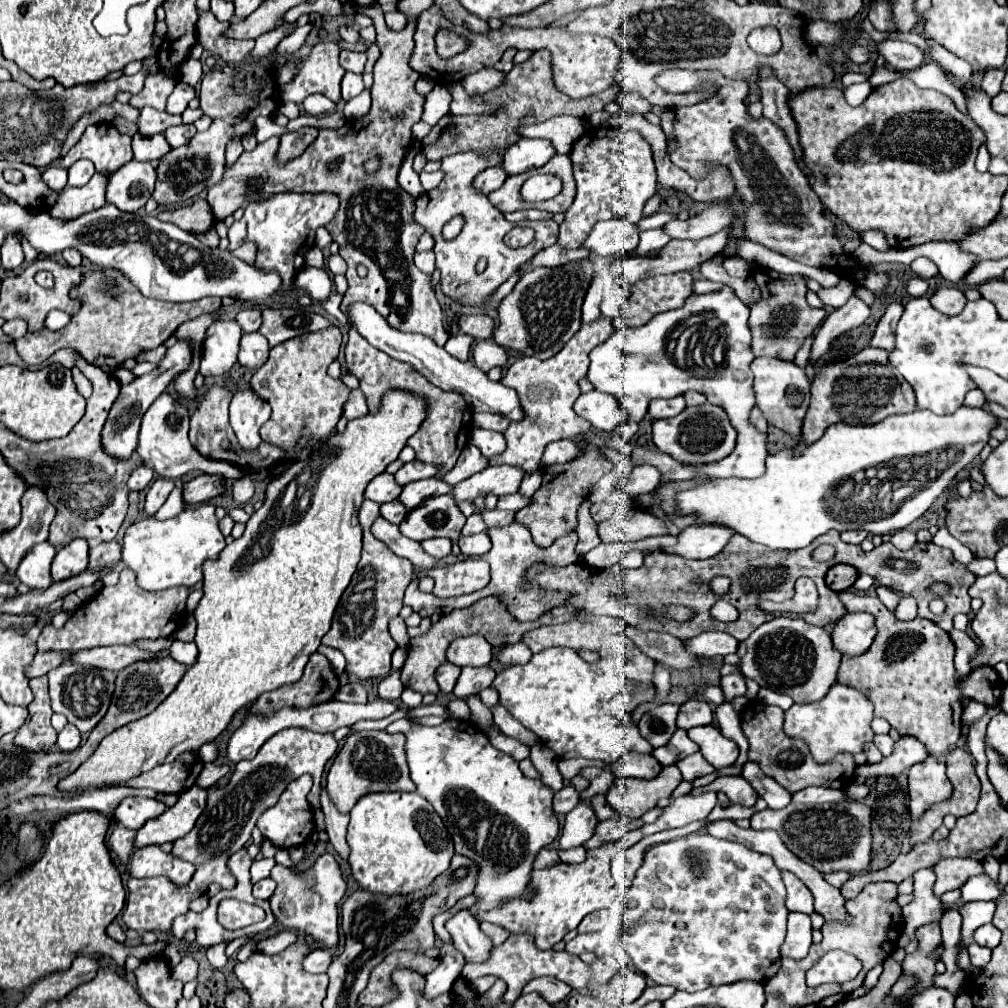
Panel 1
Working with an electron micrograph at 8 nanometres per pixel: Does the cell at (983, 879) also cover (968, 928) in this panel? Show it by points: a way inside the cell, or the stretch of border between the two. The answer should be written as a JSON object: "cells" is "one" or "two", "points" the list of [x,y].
{"cells":"two","points":[[959,910],[960,908],[962,908],[962,906],[968,905],[970,902],[997,900]]}

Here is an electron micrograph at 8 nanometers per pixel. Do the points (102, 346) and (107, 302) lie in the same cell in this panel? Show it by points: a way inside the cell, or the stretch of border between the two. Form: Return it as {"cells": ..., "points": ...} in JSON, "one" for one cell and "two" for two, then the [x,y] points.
{"cells":"one","points":[[111,325]]}

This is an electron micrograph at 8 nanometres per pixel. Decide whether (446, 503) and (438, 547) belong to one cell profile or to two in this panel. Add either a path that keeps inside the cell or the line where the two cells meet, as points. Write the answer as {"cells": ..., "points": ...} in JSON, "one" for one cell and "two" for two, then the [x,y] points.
{"cells":"two","points":[[420,542],[435,537],[444,537],[450,539],[451,541]]}

